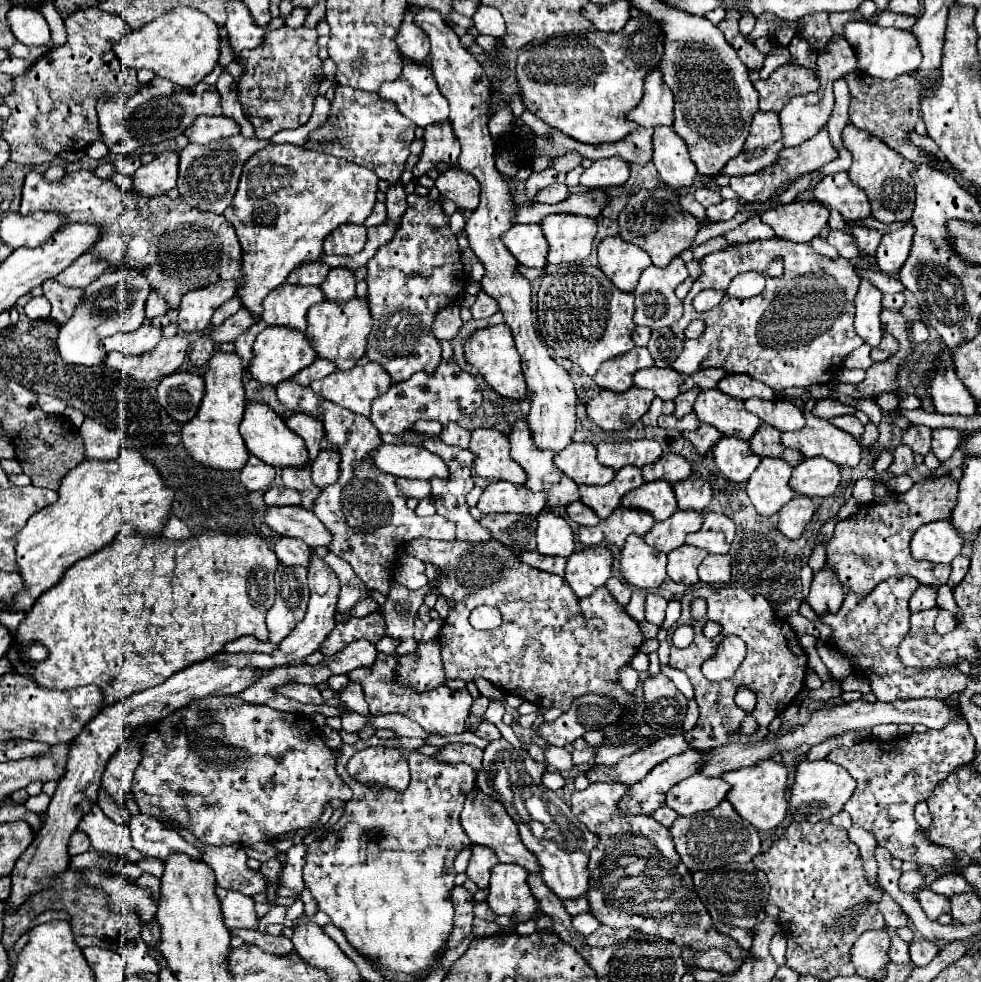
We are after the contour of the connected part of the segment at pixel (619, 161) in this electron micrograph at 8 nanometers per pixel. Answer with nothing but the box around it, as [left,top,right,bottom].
[581,158,629,188]

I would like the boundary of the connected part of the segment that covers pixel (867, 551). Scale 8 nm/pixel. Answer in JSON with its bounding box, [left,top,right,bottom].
[827,476,957,596]

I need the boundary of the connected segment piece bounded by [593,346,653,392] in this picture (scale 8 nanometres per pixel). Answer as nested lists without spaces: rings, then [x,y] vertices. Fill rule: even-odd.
[[[635,346],[627,354],[621,354],[603,362],[597,374],[593,376],[593,380],[605,390],[627,392],[633,386],[633,374],[649,366],[653,366],[649,350]]]

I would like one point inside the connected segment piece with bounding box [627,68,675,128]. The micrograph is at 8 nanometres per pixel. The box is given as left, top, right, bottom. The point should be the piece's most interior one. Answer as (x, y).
(656, 107)

